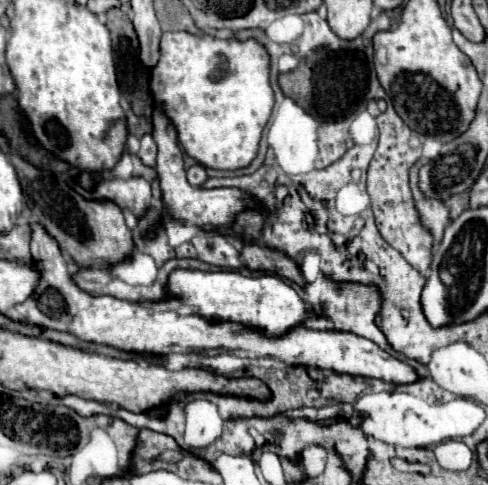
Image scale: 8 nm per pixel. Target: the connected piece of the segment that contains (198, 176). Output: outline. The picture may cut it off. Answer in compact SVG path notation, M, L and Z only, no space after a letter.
M194 164L192 168L188 168L188 182L192 186L202 186L204 180L206 180L206 168L202 164Z

